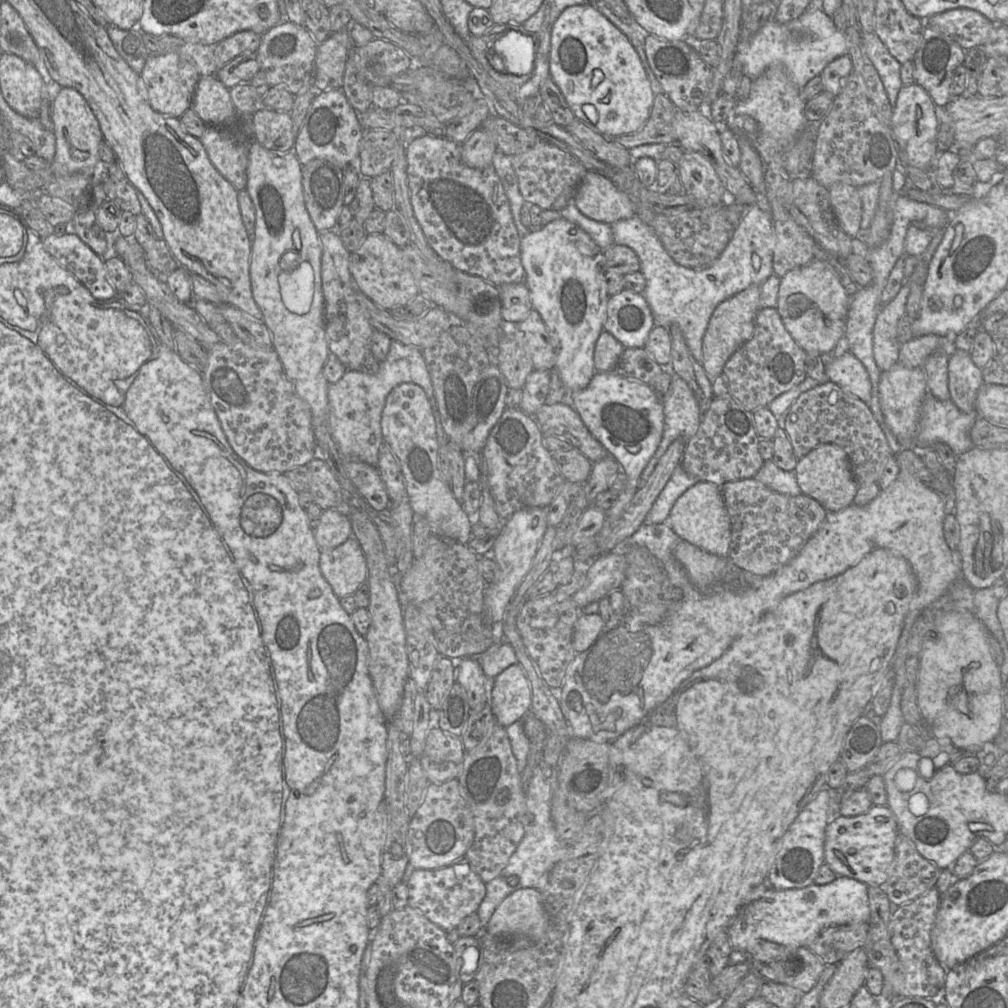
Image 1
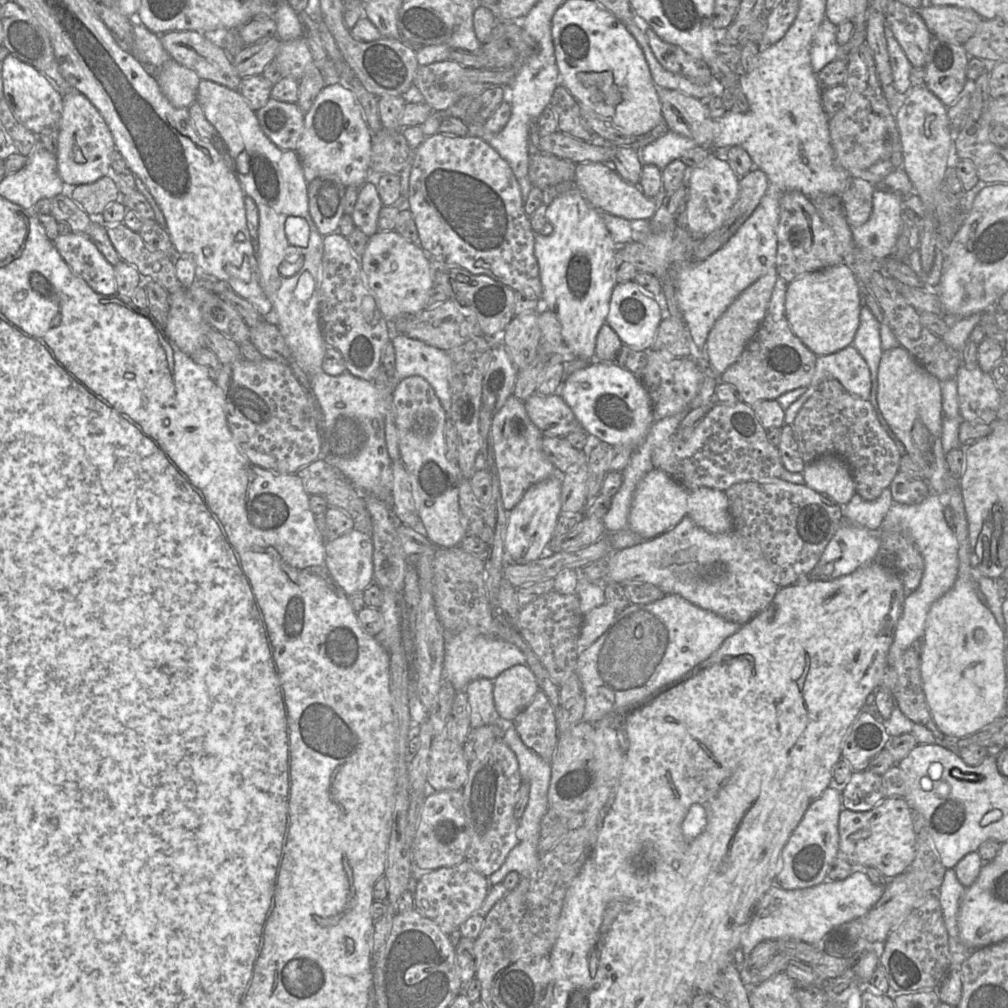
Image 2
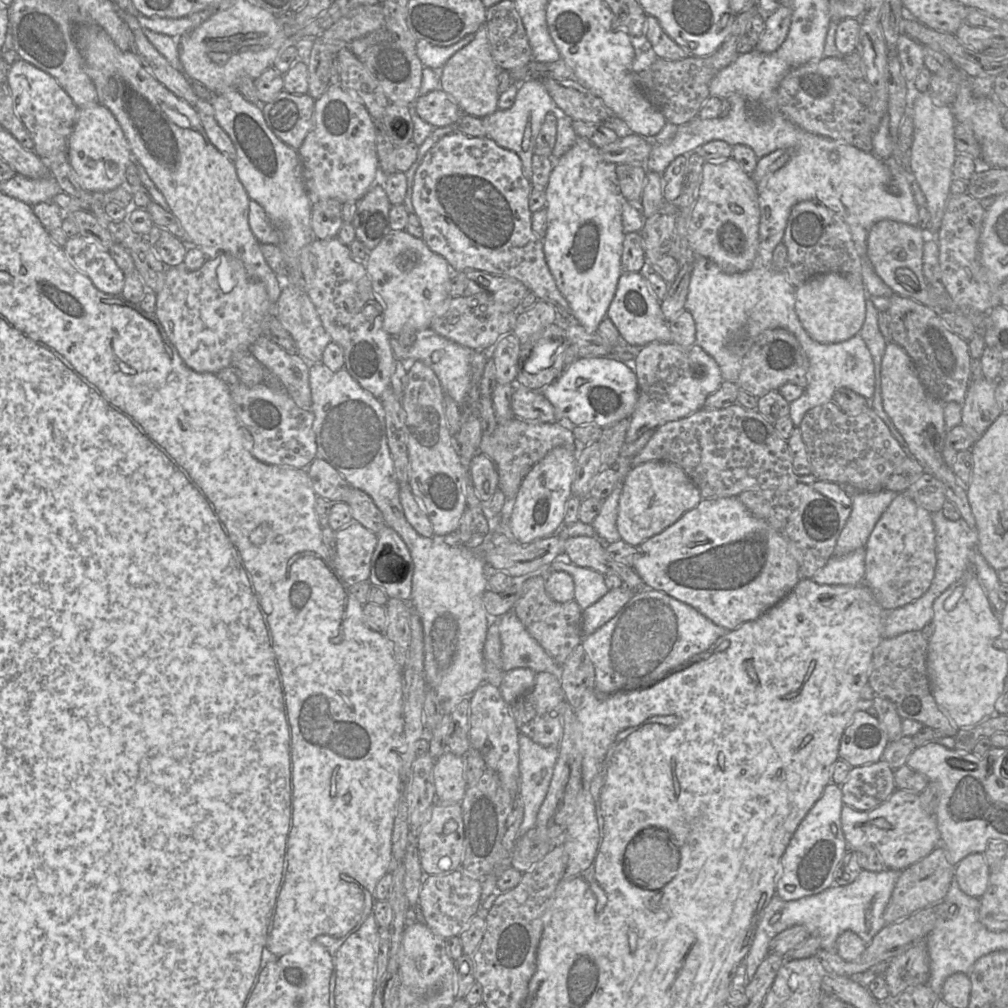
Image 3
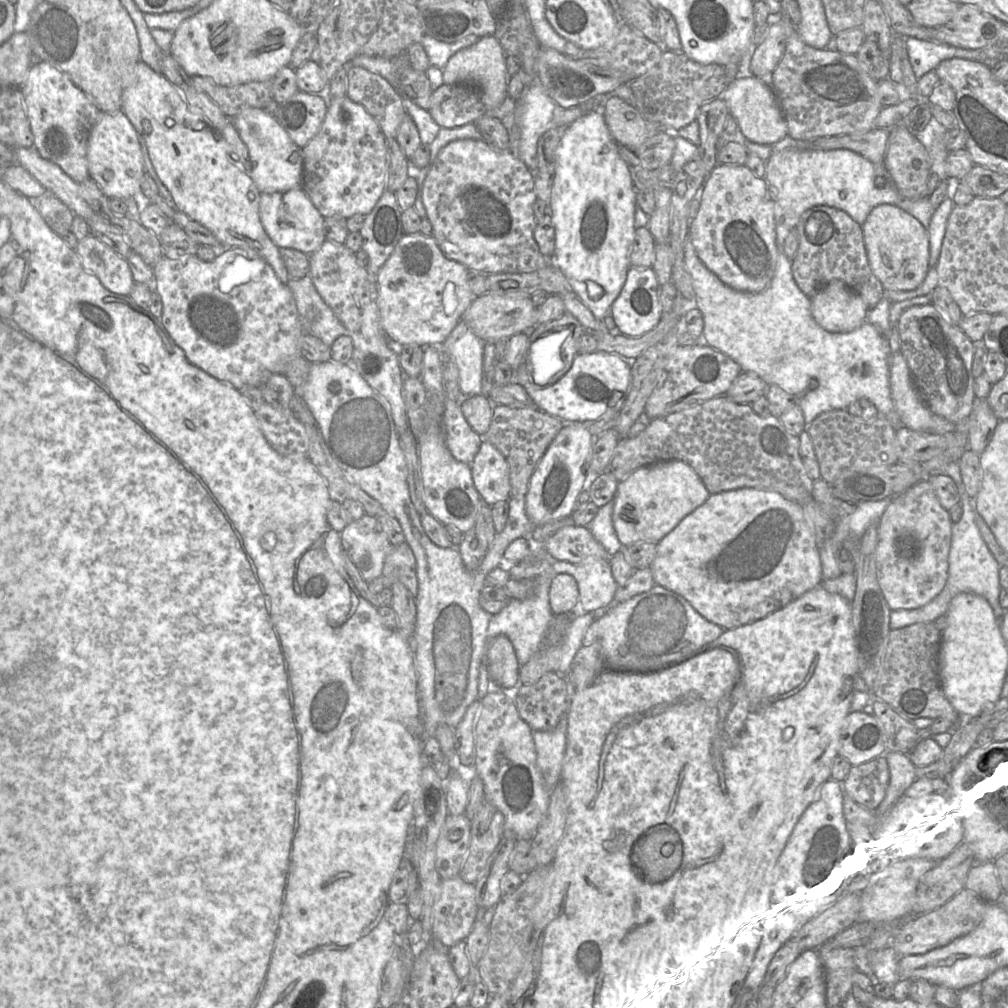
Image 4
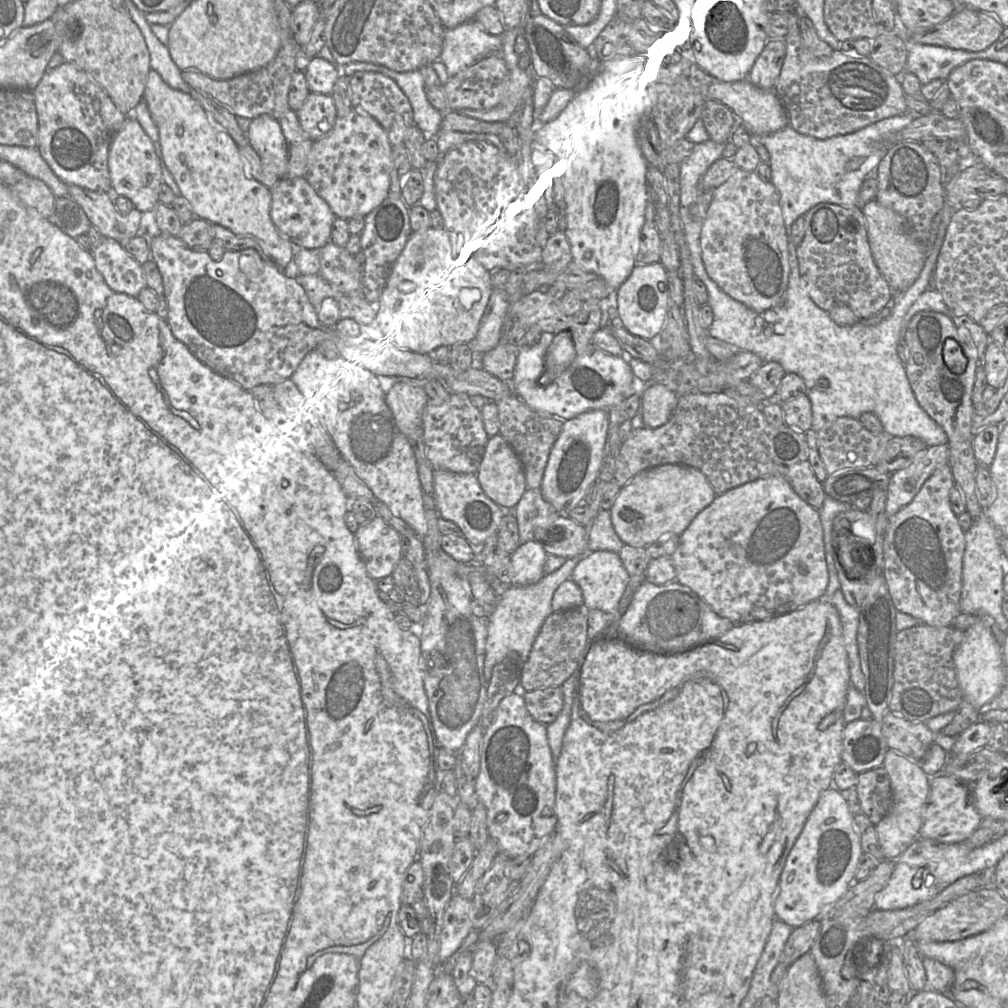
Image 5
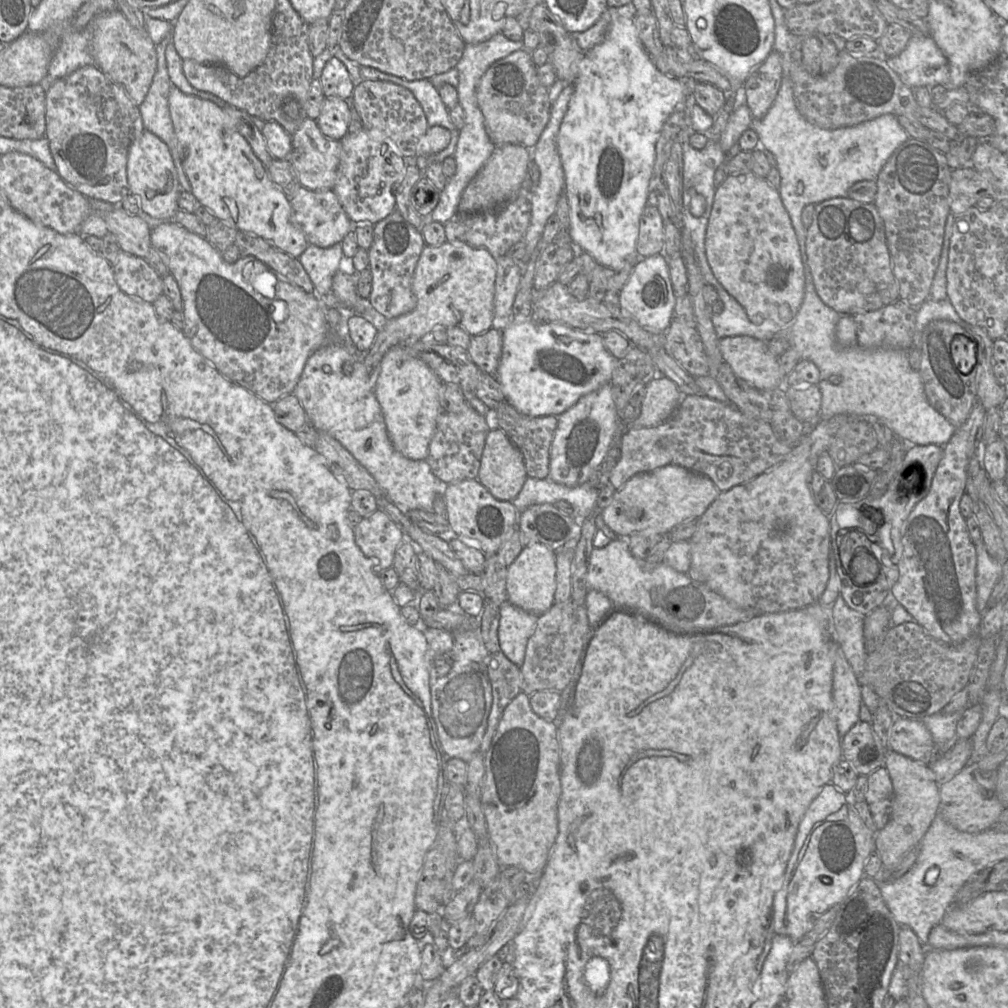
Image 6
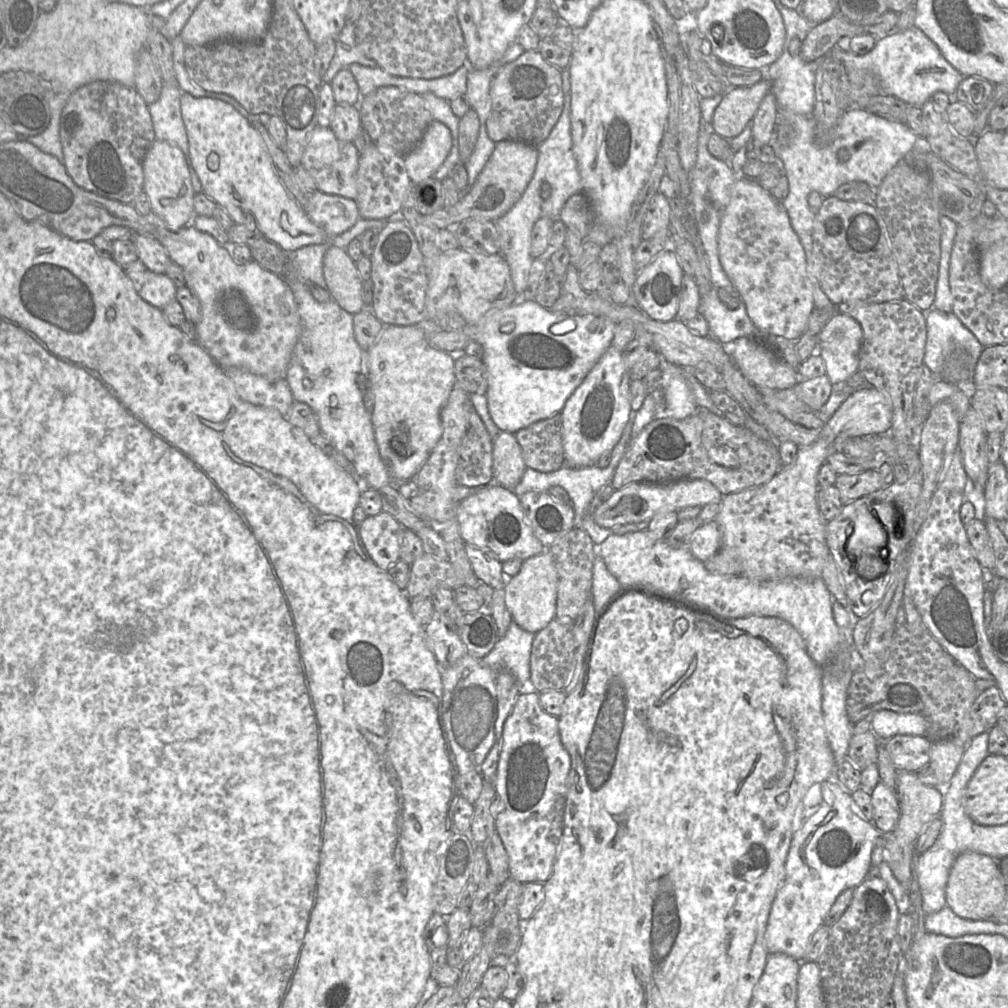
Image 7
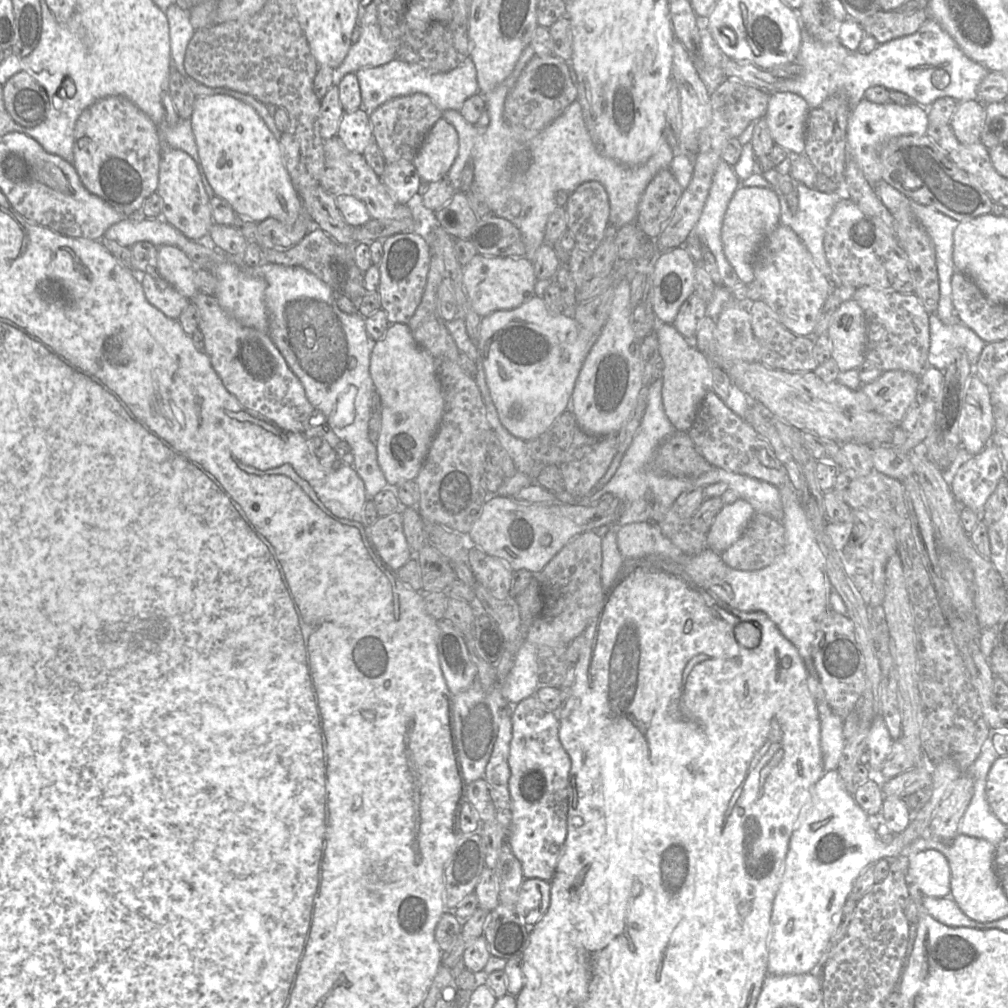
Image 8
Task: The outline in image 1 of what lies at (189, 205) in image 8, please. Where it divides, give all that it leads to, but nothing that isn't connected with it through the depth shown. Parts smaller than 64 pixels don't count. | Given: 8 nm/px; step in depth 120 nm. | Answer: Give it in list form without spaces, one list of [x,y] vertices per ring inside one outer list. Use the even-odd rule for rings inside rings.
[[[62,87],[52,102],[53,133],[56,139],[56,153],[50,163],[54,177],[75,173],[93,176],[98,170],[105,171],[107,165],[100,159],[99,147],[103,140],[99,122],[84,97],[73,88]]]

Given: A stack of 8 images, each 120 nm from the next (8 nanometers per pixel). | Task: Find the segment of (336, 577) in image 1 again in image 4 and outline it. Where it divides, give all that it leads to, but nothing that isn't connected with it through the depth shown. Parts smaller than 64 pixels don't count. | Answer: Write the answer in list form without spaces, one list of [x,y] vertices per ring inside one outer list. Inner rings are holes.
[[[364,514],[339,533],[342,549],[366,581],[382,577],[385,559],[393,545],[376,517]]]

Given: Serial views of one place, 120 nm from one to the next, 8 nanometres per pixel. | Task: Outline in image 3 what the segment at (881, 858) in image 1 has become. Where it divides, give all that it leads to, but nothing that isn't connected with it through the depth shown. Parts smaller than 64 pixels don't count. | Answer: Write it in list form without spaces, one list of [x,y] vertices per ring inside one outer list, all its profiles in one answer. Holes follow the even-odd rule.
[[[896,789],[886,801],[869,811],[859,811],[844,804],[841,811],[841,824],[849,848],[858,850],[861,847],[874,847],[890,869],[902,871],[941,845],[941,834],[936,816],[927,813],[922,808],[918,794],[904,790]]]

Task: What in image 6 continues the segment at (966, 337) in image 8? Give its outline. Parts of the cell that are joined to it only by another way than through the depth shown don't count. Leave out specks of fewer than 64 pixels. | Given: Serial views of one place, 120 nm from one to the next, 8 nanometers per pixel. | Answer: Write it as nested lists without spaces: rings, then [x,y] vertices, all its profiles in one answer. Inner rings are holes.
[[[929,297],[915,308],[916,326],[912,347],[921,348],[922,331],[932,320],[949,320],[966,328],[966,322],[959,317],[948,298],[936,301]]]

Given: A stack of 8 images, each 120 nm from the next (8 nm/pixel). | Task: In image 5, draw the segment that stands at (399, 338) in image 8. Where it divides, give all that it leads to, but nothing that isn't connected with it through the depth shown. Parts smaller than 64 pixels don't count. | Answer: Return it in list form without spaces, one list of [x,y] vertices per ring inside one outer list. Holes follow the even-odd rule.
[[[377,376],[377,377],[385,377],[380,379],[381,388],[385,393],[386,403],[393,414],[396,425],[399,428],[400,432],[404,434],[408,440],[417,439],[418,437],[423,436],[423,411],[426,404],[428,403],[429,398],[424,389],[418,384],[417,379],[387,377],[387,376]]]

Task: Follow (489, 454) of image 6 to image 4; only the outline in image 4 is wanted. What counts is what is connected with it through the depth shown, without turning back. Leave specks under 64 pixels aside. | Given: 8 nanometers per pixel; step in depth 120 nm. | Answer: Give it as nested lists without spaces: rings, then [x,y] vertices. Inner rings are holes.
[[[482,440],[469,466],[474,487],[484,502],[492,506],[509,500],[511,485],[508,463],[490,442]]]

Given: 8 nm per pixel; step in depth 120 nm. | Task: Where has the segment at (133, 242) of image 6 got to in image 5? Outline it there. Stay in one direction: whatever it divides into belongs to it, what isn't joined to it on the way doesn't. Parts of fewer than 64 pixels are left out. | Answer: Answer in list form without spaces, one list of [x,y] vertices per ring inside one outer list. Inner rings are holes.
[[[67,185],[67,190],[104,237],[122,242],[140,235],[143,213],[136,208],[129,213],[119,212],[111,192],[95,192],[75,185]]]

